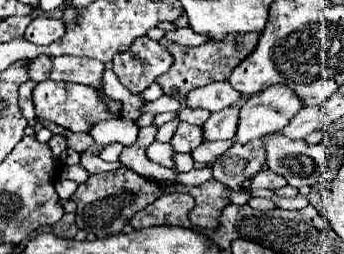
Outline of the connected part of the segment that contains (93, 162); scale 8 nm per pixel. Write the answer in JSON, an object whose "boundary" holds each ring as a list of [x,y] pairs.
{"boundary":[[[91,150],[81,152],[81,166],[83,166],[87,172],[91,172],[91,174],[95,174],[95,172],[105,172],[105,170],[115,170],[115,168],[117,168],[115,162],[113,162],[113,164],[107,164],[107,162],[103,162],[97,154],[93,154]]]}

